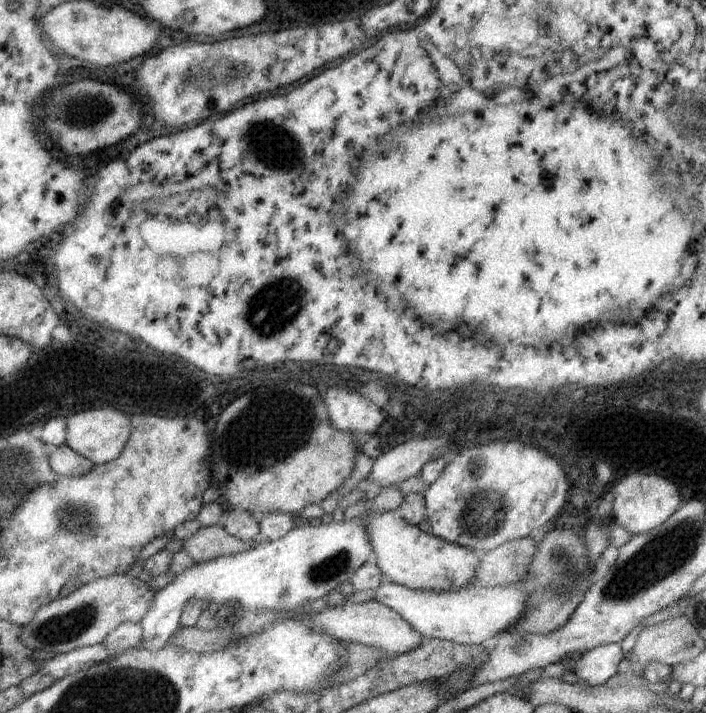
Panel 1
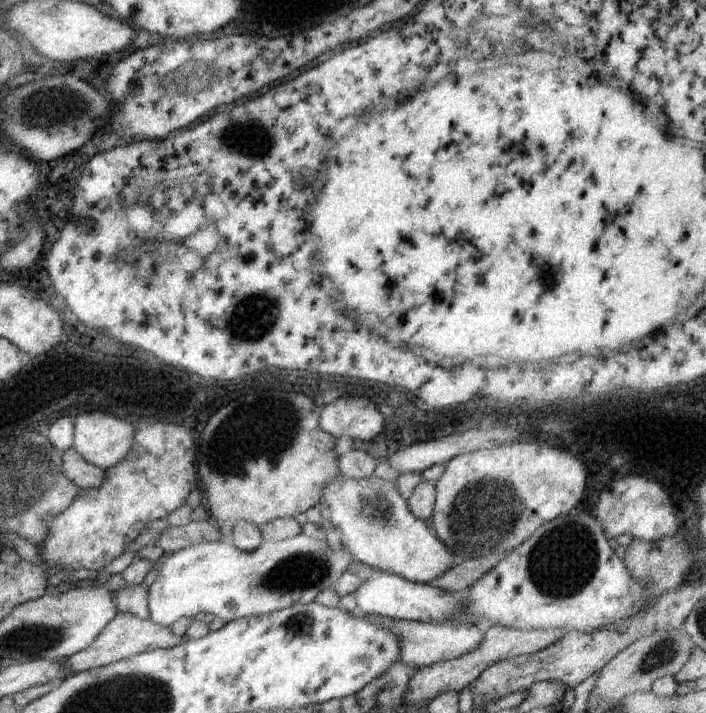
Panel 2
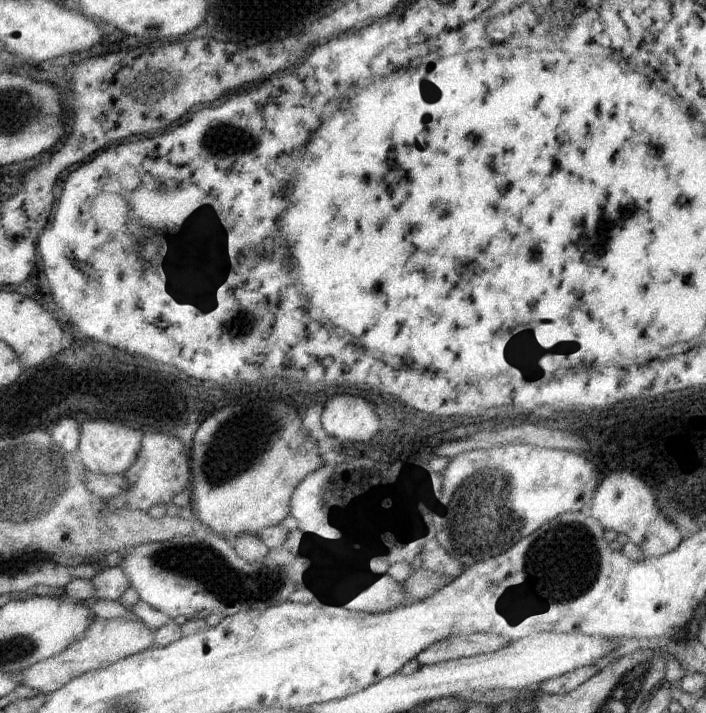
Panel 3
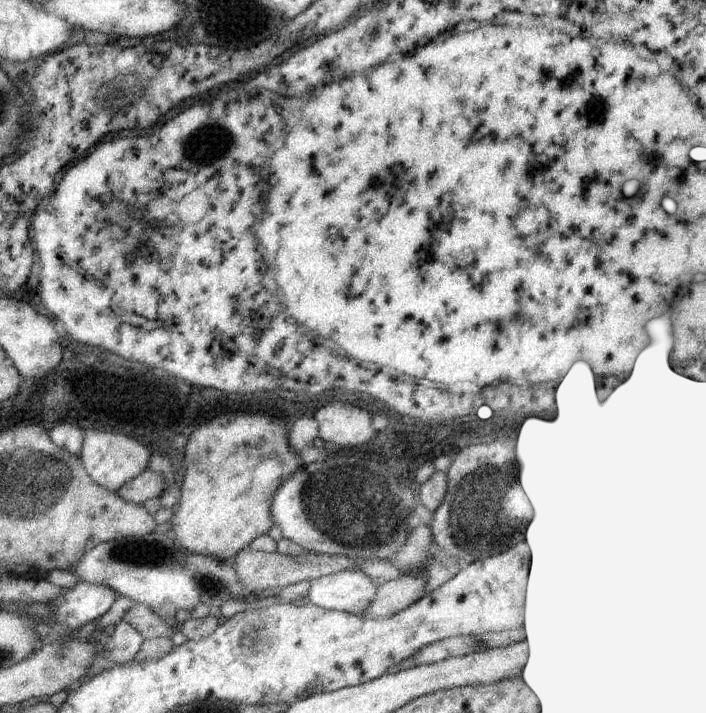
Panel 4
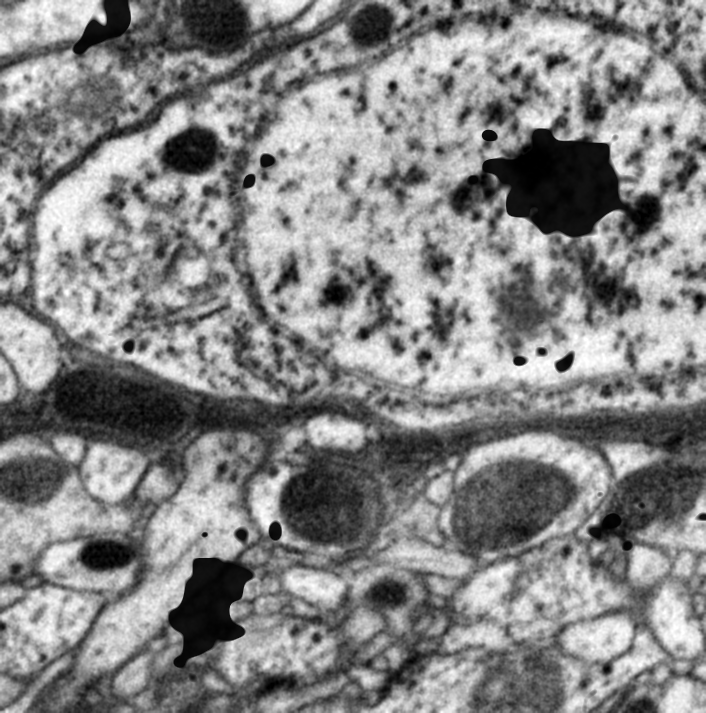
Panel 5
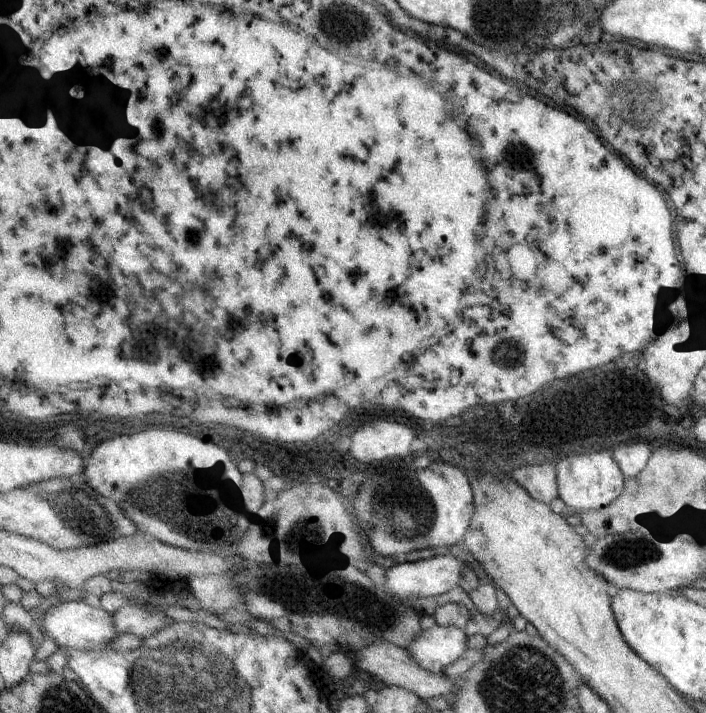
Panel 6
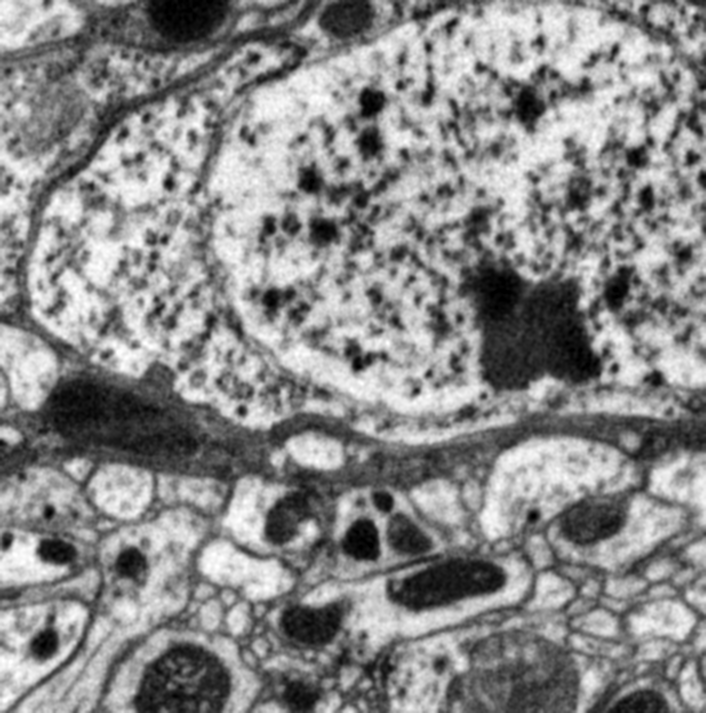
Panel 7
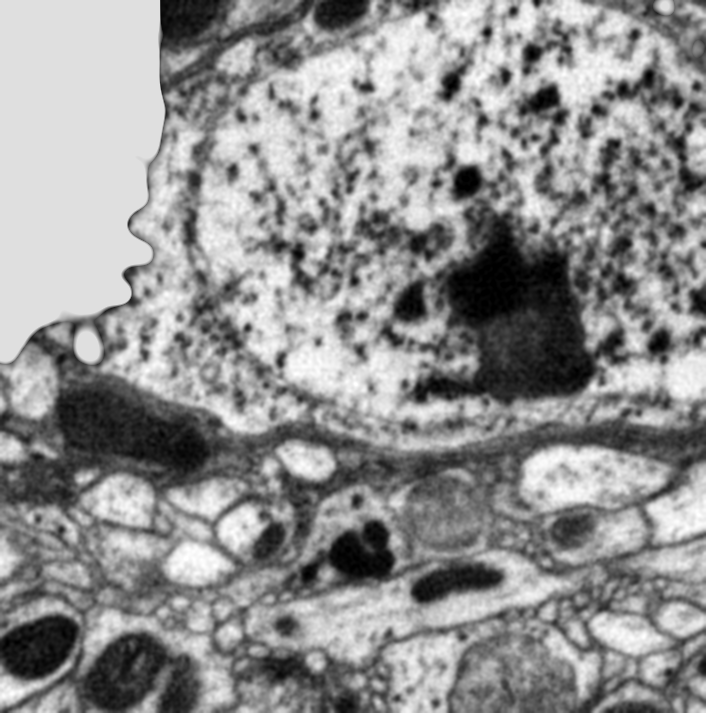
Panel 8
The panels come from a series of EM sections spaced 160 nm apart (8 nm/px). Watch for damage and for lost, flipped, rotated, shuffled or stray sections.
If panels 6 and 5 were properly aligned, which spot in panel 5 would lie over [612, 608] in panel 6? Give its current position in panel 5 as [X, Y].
[93, 608]

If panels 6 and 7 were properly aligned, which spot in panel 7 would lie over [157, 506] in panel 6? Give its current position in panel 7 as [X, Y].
[548, 506]

